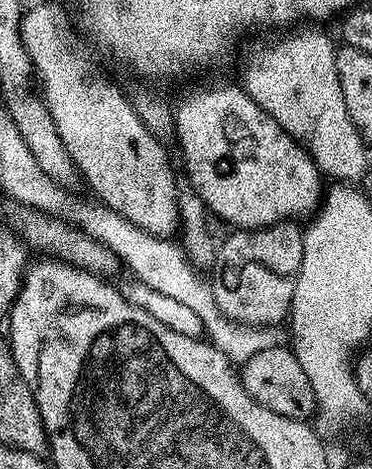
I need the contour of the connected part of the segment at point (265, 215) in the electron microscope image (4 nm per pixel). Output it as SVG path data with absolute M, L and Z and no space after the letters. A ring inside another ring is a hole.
M215 83L212 87L199 87L196 91L189 92L179 104L176 105L175 103L173 112L178 139L177 151L182 156L182 170L192 183L197 196L201 197L201 201L207 206L208 211L216 215L224 224L232 223L230 225L232 228L256 231L258 227L268 227L274 223L299 221L302 220L302 215L311 217L318 212L319 204L325 194L325 179L318 165L311 160L311 155L307 152L306 147L298 139L295 139L289 133L285 133L285 129L281 129L281 125L277 125L277 121L273 121L273 117L269 117L269 113L265 113L265 109L261 109L261 105L257 105L257 101L253 101L253 97L249 97L242 86L235 84L234 87L231 83Z

